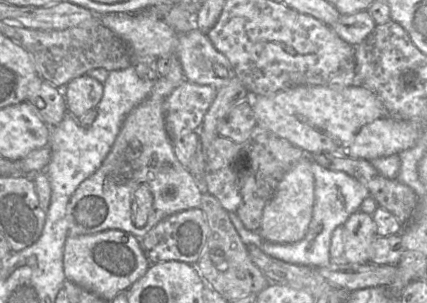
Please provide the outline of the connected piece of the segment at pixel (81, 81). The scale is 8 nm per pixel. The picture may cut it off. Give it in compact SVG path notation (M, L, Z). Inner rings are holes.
M83 75L65 85L64 96L67 112L78 119L97 108L103 96L103 84L91 76Z

